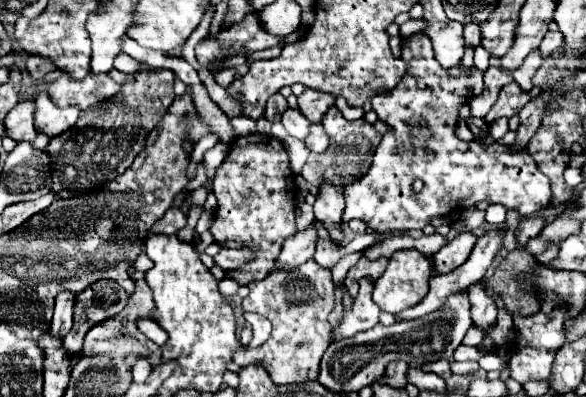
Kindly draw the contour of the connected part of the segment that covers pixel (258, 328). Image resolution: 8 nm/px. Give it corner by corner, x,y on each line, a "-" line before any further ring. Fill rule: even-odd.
244,312
244,318
246,318
246,322
252,324
252,332
254,332
254,338
252,338
252,342
250,342
248,346
250,346
250,348
256,348
256,346
264,344
264,342
268,340
270,328
272,328
272,326
268,324
268,320
266,320
264,316
252,314
252,312

